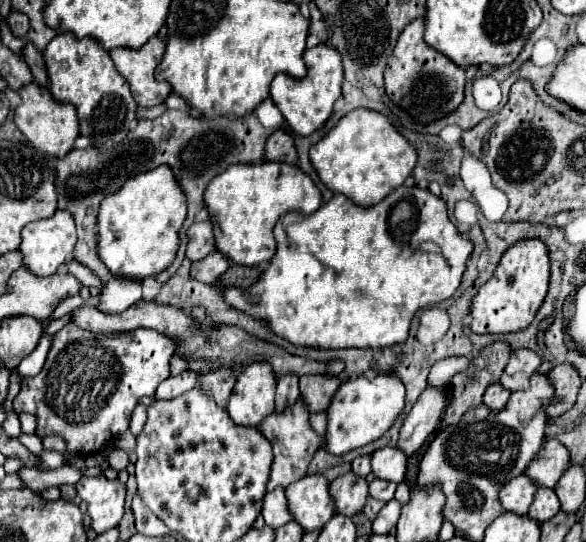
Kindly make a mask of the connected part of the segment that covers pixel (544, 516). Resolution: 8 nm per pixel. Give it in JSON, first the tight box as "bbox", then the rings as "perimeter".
{"bbox":[528,487,560,523],"perimeter":[[[538,487],[536,495],[534,495],[534,501],[530,505],[528,517],[534,519],[534,521],[538,521],[538,523],[544,523],[544,521],[552,519],[558,511],[560,511],[560,503],[558,503],[556,493],[552,489]]]}

